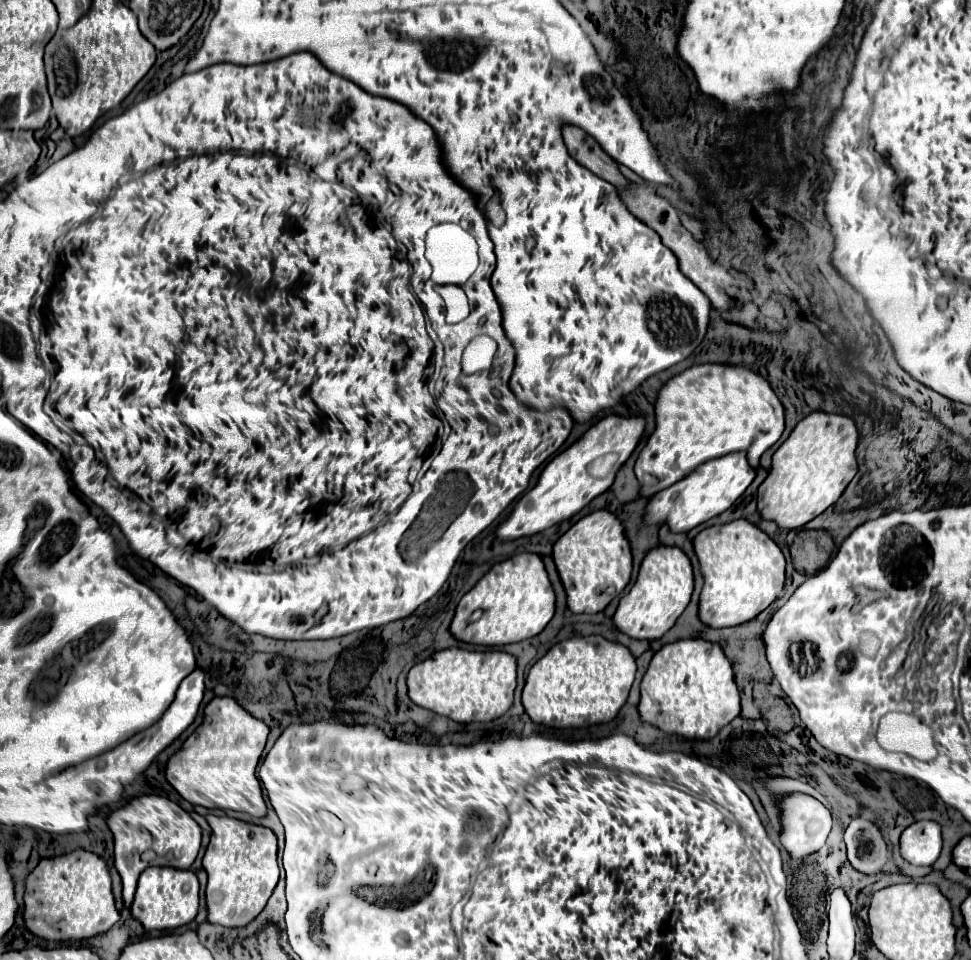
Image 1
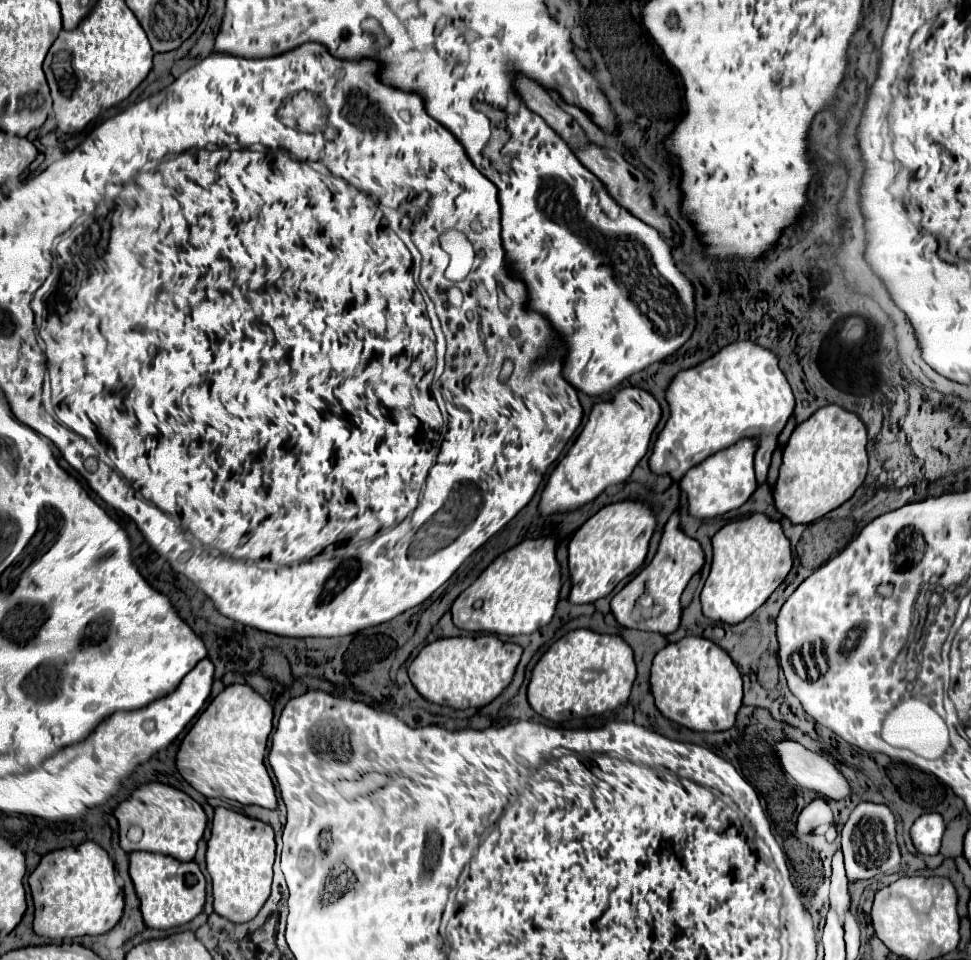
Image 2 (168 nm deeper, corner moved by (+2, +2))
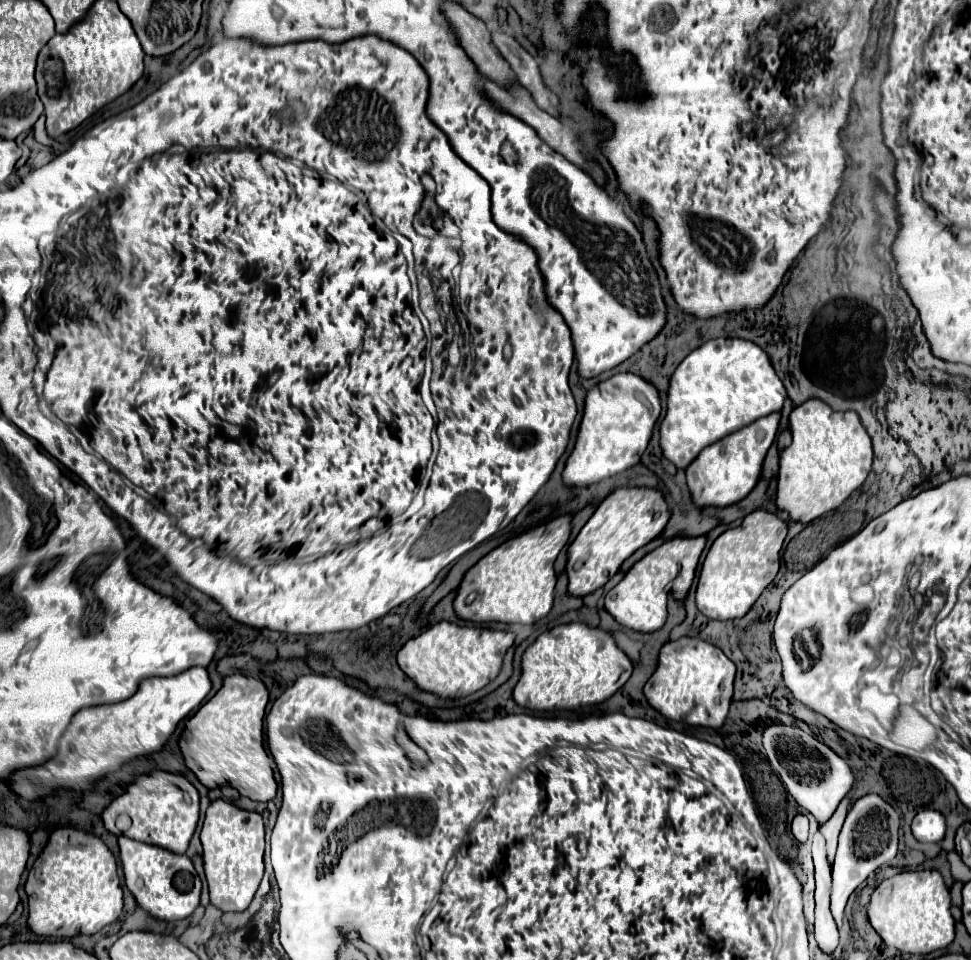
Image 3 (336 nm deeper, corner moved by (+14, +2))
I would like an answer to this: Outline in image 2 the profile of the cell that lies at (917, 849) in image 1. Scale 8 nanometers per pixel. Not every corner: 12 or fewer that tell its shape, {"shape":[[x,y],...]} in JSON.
{"shape":[[936,812],[912,826],[916,850],[938,854],[946,824]]}

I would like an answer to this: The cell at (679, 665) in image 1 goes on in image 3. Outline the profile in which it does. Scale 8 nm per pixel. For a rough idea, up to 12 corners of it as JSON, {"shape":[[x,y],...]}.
{"shape":[[700,638],[660,648],[644,686],[668,720],[720,728],[736,666]]}

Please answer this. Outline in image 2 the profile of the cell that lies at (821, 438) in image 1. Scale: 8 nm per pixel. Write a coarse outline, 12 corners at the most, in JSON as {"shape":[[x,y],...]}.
{"shape":[[836,404],[792,432],[776,508],[810,524],[864,484],[868,432]]}

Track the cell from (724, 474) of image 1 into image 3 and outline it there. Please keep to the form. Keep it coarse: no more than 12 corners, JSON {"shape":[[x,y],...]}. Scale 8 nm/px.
{"shape":[[780,412],[710,444],[686,468],[692,502],[730,506],[756,486]]}

